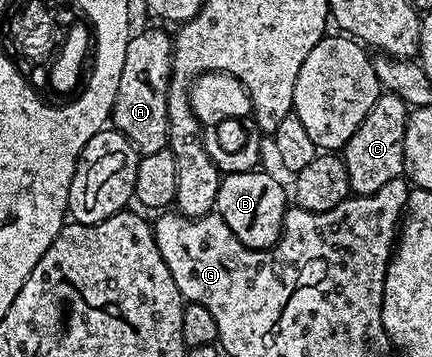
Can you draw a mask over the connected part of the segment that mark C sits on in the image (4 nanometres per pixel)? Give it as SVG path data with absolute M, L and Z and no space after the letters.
M387 92L381 93L380 97L376 99L376 103L370 108L370 112L366 112L362 124L358 124L354 136L350 136L350 140L344 145L342 151L348 173L348 189L353 195L359 196L378 192L378 188L382 188L382 184L404 174L404 132L409 113L410 107L397 94Z

